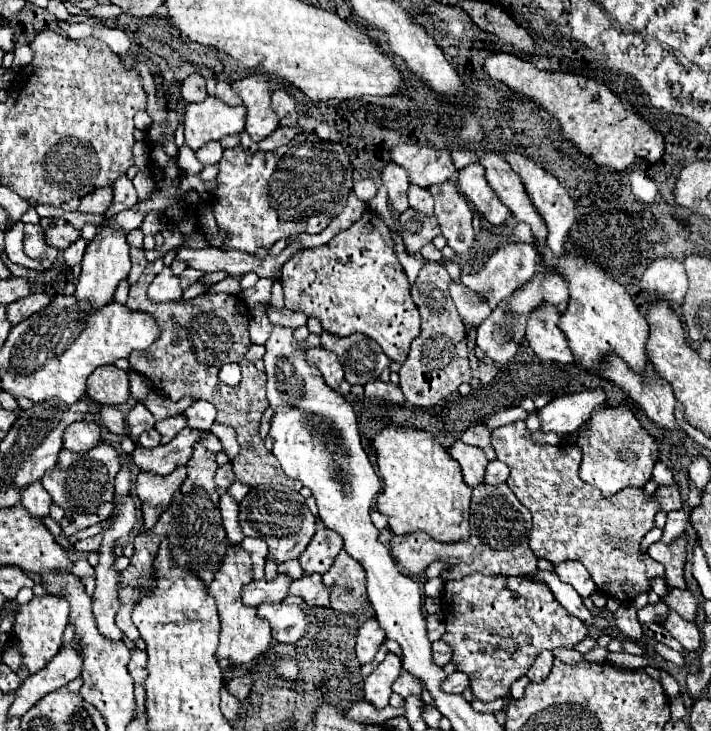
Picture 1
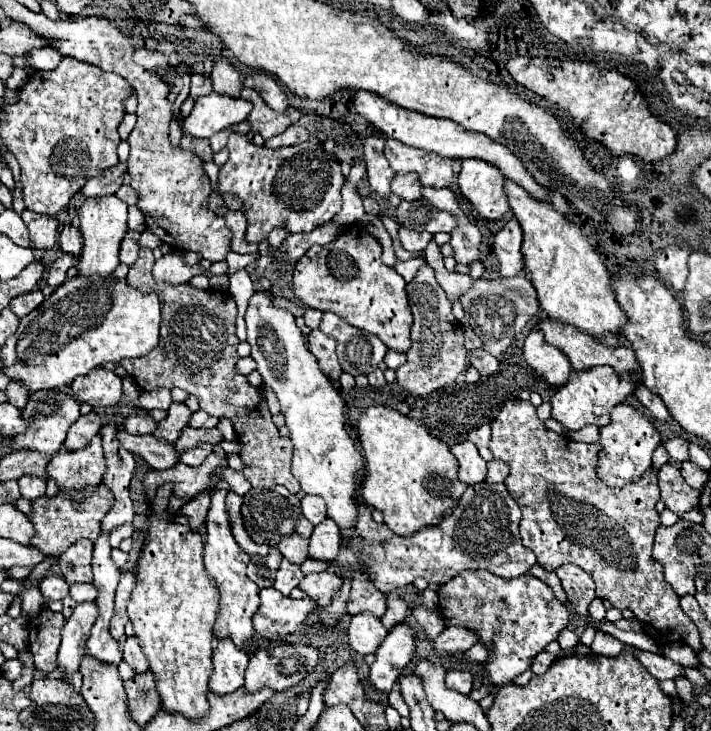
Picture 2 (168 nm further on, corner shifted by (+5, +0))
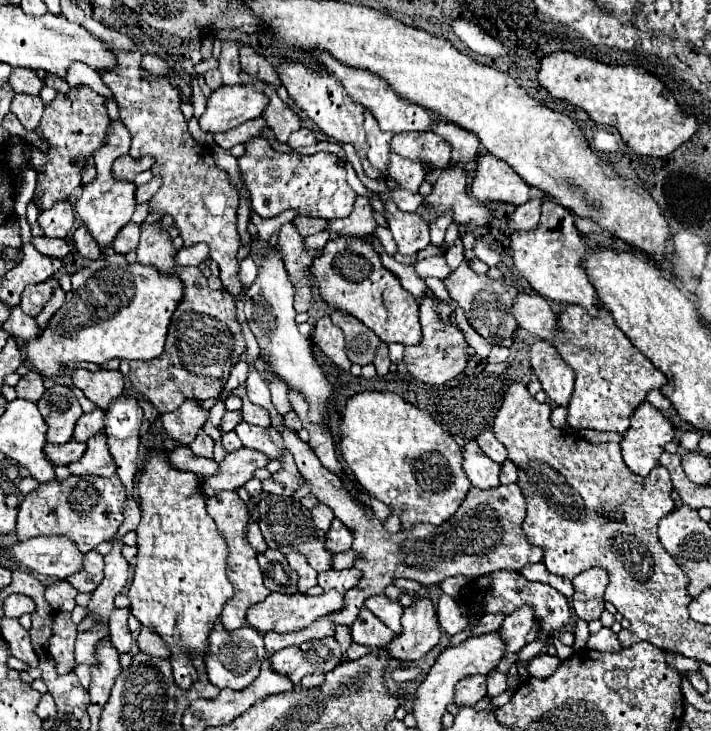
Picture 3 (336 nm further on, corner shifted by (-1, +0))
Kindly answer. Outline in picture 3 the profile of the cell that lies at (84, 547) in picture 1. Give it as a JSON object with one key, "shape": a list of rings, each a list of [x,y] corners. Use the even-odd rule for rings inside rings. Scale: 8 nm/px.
{"shape":[[[90,550],[84,554],[84,570],[76,572],[76,576],[70,576],[68,582],[78,590],[78,592],[86,592],[92,594],[96,590],[96,586],[102,582],[104,578],[104,560],[102,554],[96,550]]]}

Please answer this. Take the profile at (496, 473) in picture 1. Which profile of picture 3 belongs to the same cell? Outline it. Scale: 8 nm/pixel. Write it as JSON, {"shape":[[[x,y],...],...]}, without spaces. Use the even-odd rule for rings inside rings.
{"shape":[[[506,460],[504,464],[502,464],[502,472],[500,472],[500,484],[512,484],[512,482],[516,482],[516,466],[514,466],[514,462],[512,460]]]}

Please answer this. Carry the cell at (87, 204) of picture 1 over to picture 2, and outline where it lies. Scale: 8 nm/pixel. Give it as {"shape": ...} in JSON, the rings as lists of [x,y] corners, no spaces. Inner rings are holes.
{"shape":[[[118,162],[114,168],[108,168],[104,174],[100,174],[100,176],[96,176],[96,178],[90,178],[90,180],[86,182],[86,186],[82,188],[84,198],[114,194],[114,192],[122,186],[122,180],[124,180],[126,170],[128,170],[126,164]]]}

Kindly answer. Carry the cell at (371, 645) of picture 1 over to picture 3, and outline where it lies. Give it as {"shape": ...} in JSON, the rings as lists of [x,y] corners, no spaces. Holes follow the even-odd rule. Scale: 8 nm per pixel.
{"shape":[[[368,608],[360,610],[350,630],[352,630],[352,640],[356,644],[364,644],[372,648],[384,648],[394,638],[392,630],[388,630],[386,624],[380,622]]]}

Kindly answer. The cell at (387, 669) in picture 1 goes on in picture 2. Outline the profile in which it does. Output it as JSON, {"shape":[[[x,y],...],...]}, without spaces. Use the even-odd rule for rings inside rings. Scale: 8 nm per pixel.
{"shape":[[[396,624],[380,648],[376,650],[376,660],[370,666],[370,682],[376,690],[388,694],[396,678],[402,674],[406,664],[414,658],[416,652],[416,630],[408,624]]]}

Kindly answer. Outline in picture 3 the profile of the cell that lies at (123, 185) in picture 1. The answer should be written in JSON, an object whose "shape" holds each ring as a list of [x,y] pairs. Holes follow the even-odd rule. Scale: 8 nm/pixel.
{"shape":[[[152,178],[148,184],[138,186],[138,188],[136,188],[136,204],[148,202],[148,200],[156,194],[158,188],[160,188],[160,180],[158,180],[158,178]]]}

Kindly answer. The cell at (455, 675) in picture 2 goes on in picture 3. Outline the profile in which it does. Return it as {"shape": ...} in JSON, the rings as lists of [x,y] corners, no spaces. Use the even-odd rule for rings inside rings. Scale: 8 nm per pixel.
{"shape":[[[468,676],[456,686],[456,704],[476,704],[486,696],[486,676]]]}

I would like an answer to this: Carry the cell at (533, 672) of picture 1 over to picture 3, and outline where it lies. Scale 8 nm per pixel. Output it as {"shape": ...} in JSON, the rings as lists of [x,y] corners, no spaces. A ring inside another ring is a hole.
{"shape":[[[540,652],[536,658],[532,658],[528,662],[528,674],[536,676],[536,678],[548,678],[554,674],[554,670],[560,666],[560,658],[558,656],[550,656],[548,652]]]}

